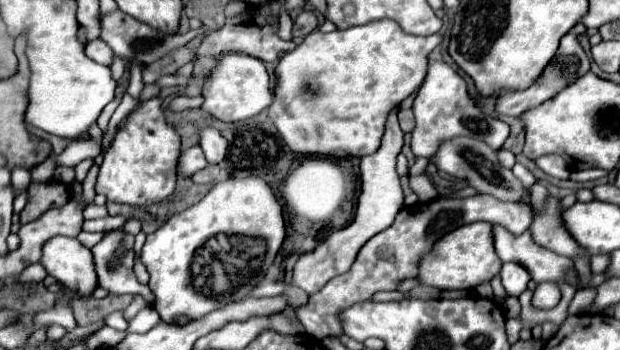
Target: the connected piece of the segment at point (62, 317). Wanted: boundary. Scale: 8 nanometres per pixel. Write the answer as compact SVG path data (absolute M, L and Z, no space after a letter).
M57 302L52 309L37 313L30 330L35 332L43 326L54 323L63 326L67 332L71 332L77 326L72 308L68 303Z

